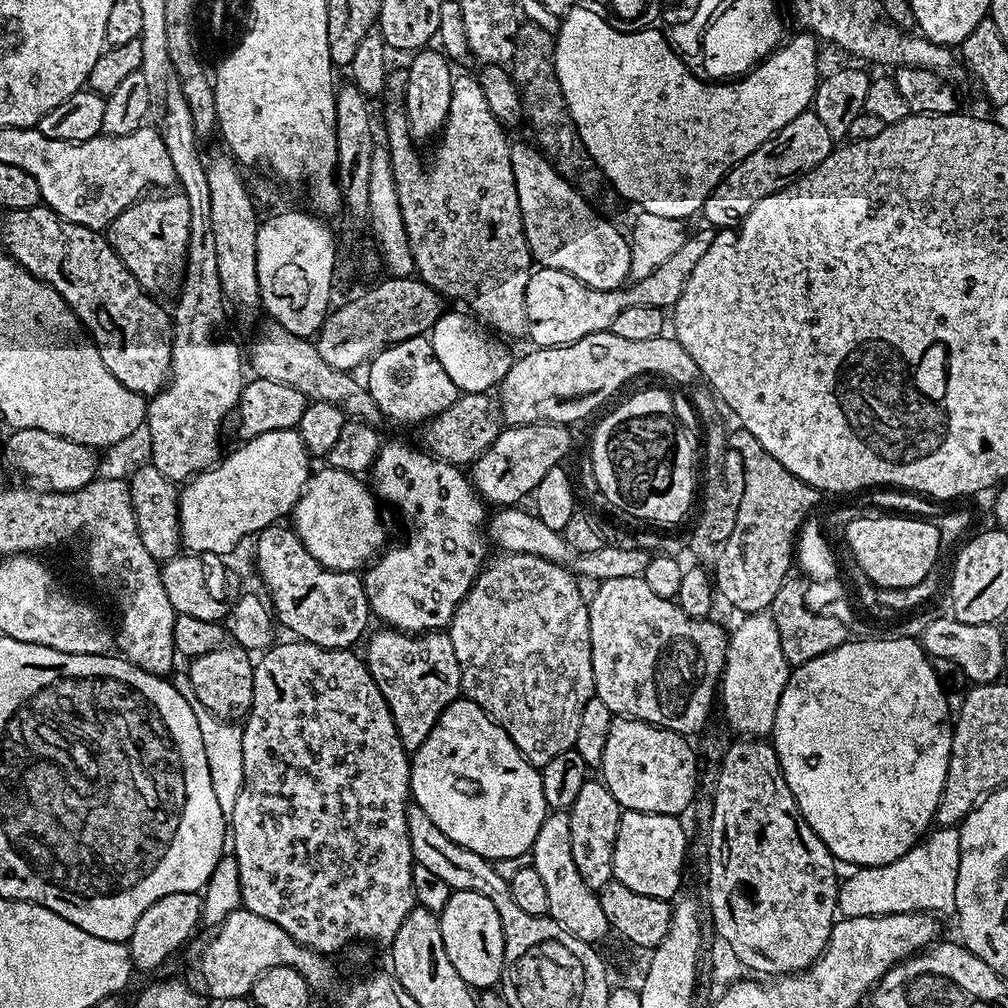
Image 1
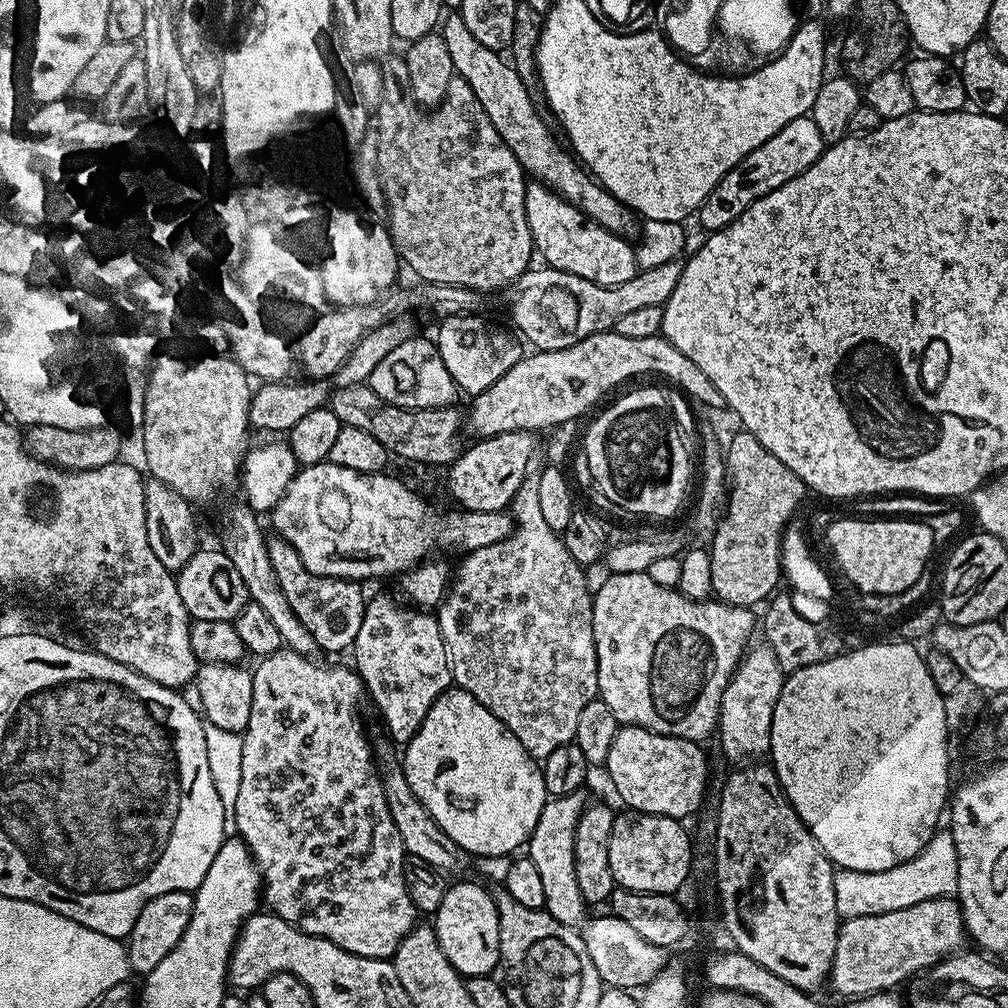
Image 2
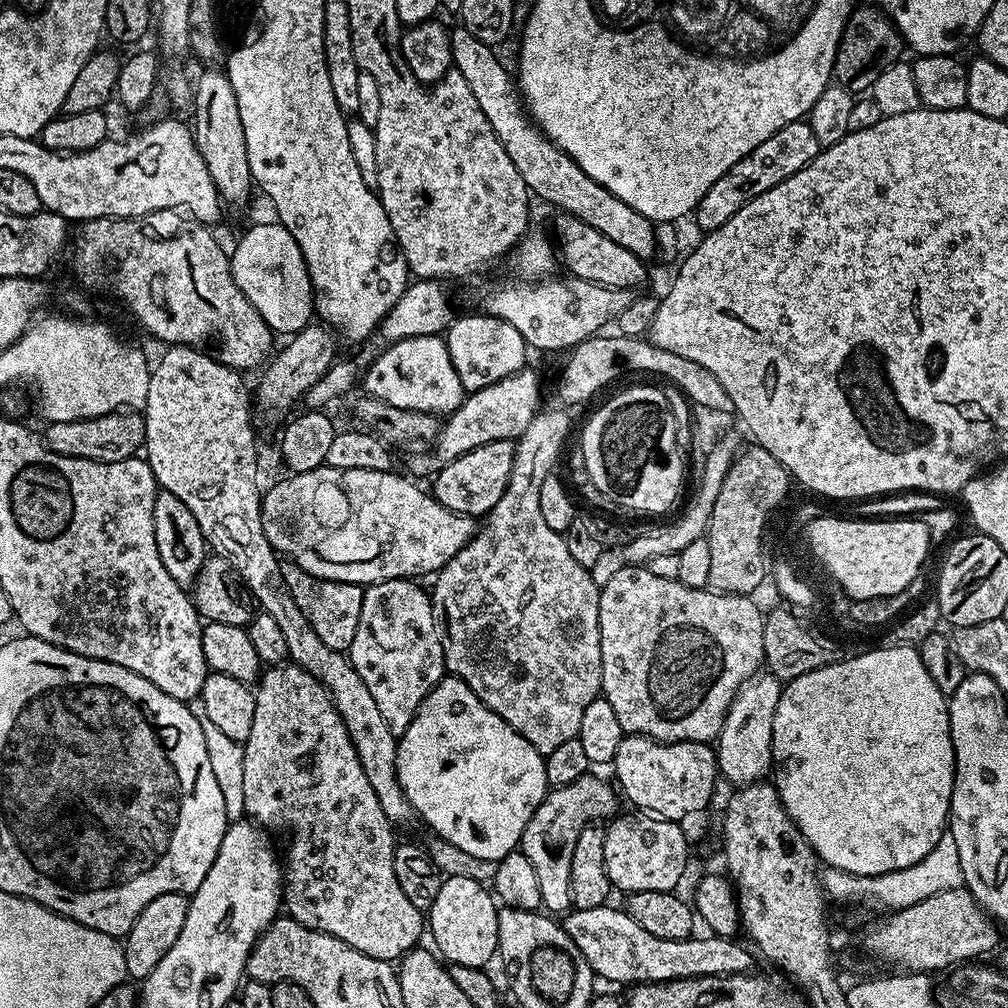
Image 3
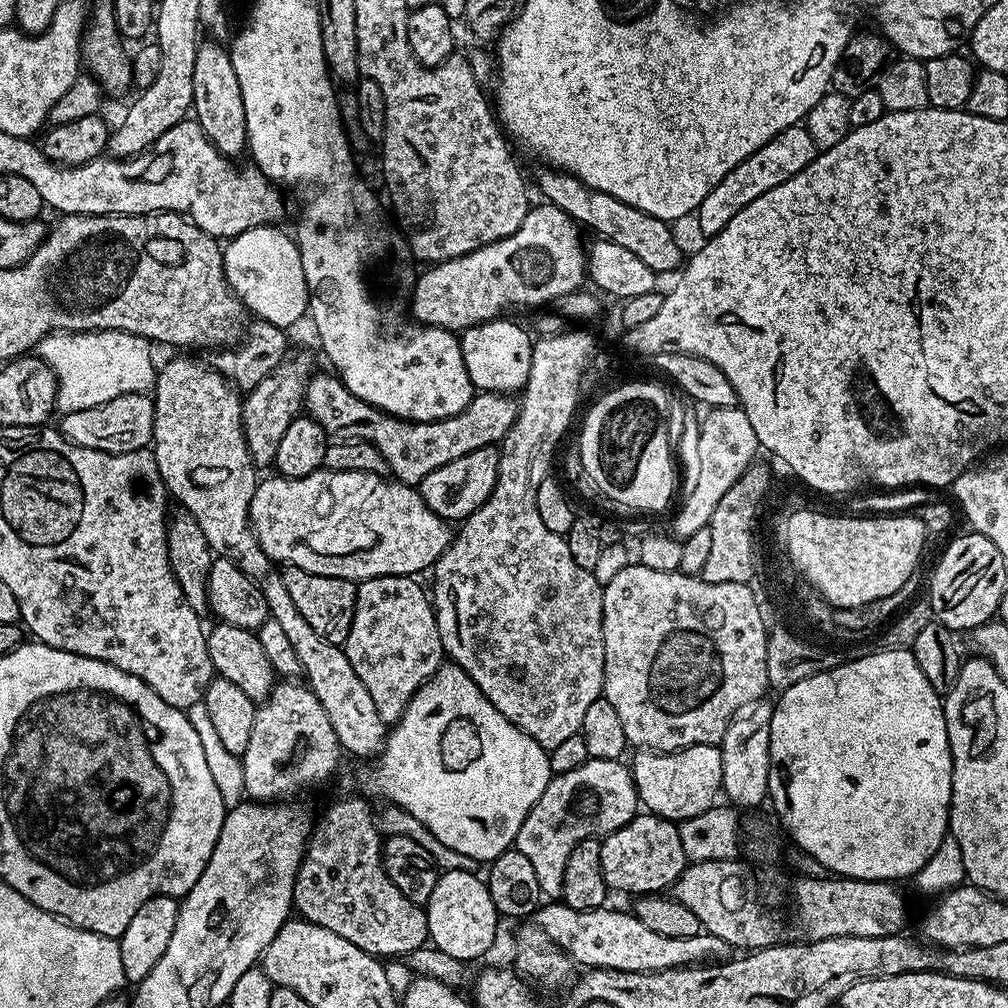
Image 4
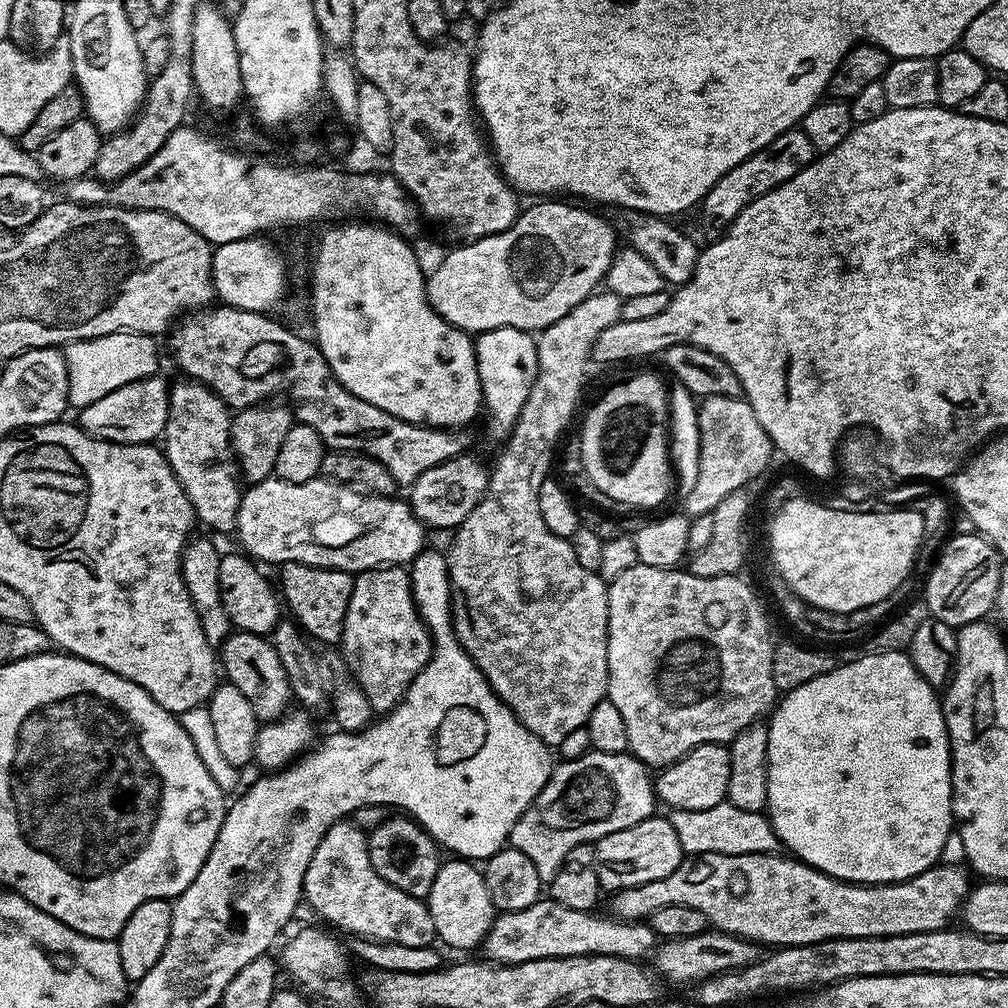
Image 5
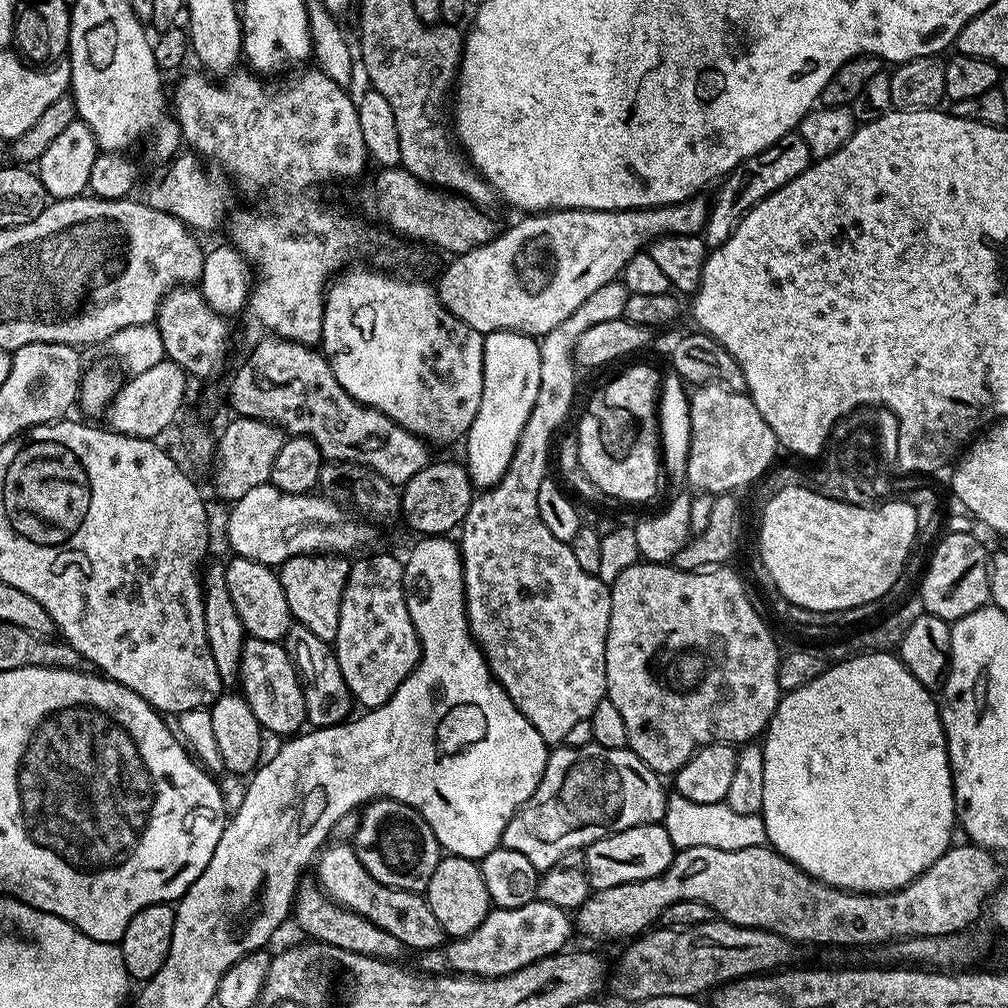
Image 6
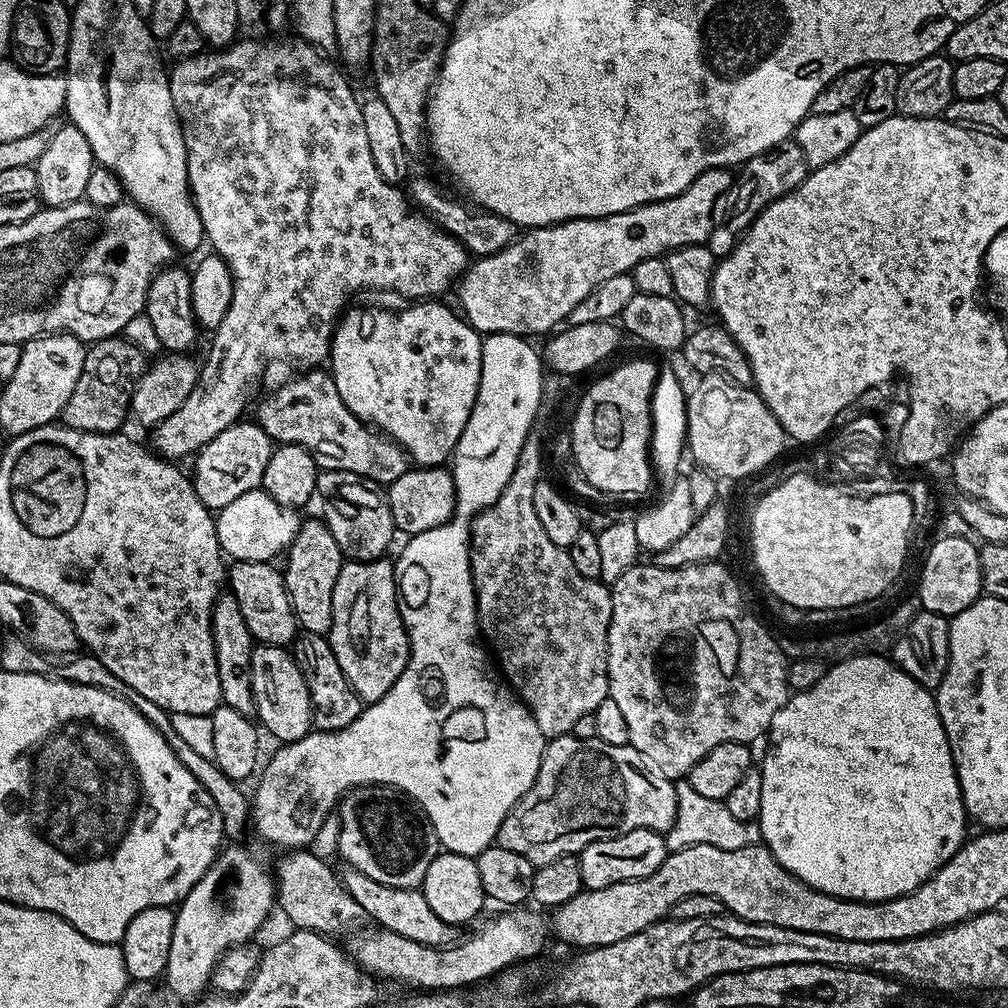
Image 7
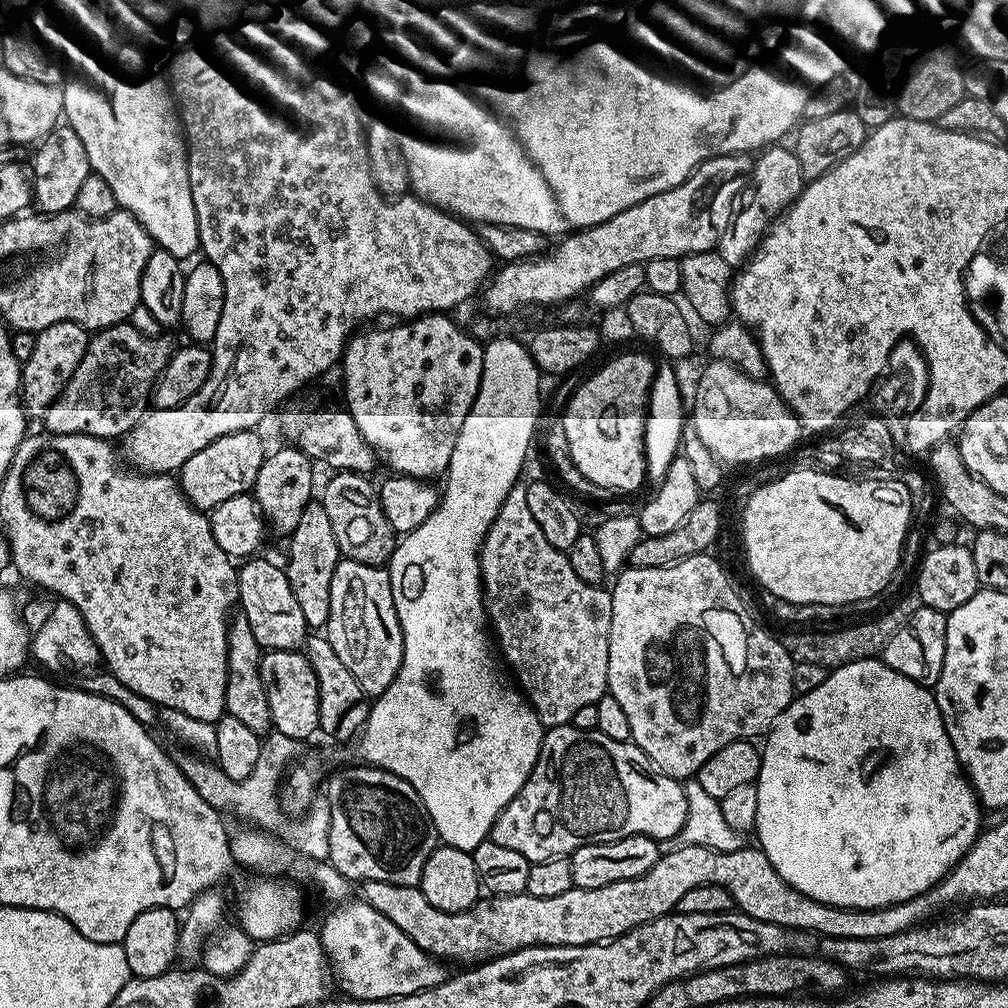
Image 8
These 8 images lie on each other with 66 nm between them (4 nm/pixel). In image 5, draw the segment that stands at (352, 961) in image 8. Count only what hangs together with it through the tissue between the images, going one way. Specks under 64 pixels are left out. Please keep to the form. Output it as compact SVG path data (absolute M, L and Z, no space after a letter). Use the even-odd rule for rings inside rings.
M541 898L534 906L526 910L514 910L513 912L501 912L492 921L492 929L488 931L482 945L489 961L498 964L521 964L531 960L545 960L555 956L617 956L627 960L639 961L657 947L658 937L652 931L647 922L629 922L618 920L611 915L596 916L595 911L583 912L582 910L570 910L570 906L562 906L551 898Z

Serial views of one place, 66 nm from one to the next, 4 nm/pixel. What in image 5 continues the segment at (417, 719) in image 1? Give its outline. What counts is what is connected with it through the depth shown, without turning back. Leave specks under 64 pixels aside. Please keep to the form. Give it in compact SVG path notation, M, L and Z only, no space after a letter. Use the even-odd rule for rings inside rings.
M385 566L382 568L371 568L365 572L359 573L353 579L352 593L350 594L350 606L346 606L346 618L344 619L344 629L340 635L339 651L342 650L342 659L346 665L347 671L350 673L356 685L366 694L366 702L370 702L373 713L387 714L399 704L400 699L406 694L406 690L410 686L410 682L414 682L414 678L426 666L426 662L430 662L432 657L432 635L428 632L428 627L422 622L422 618L416 609L416 603L412 597L412 578L411 575L403 567Z

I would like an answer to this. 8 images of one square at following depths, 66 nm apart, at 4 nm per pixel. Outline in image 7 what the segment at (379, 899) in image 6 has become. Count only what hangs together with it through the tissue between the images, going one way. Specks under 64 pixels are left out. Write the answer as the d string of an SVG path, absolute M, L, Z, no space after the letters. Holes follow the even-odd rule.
M345 871L342 879L344 888L362 906L365 917L381 928L389 928L394 934L402 934L406 938L416 940L419 944L429 944L431 948L443 948L451 945L453 925L442 922L434 910L430 910L430 902L426 902L423 891L415 888L395 888L382 886L382 882L374 882L374 878L366 878L366 874Z

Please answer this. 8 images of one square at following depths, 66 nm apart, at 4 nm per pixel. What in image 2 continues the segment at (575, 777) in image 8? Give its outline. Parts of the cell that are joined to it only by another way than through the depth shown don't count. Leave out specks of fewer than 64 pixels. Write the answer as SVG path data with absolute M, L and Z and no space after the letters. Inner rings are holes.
M579 791L569 796L549 799L526 845L527 859L534 862L538 875L542 878L542 887L546 894L544 908L551 916L558 918L558 922L573 926L579 925L585 919L586 911L584 899L578 890L578 882L570 878L570 870L574 866L574 830L586 807L584 795L583 791Z

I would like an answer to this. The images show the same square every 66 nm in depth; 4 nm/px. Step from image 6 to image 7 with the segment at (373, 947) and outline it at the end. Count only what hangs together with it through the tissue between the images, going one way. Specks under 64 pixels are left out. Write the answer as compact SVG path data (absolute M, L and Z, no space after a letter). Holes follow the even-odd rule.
M288 850L274 864L274 879L278 908L284 911L291 927L305 932L318 932L329 938L340 938L351 934L365 923L362 906L344 888L344 881L320 856L308 852L312 850Z

